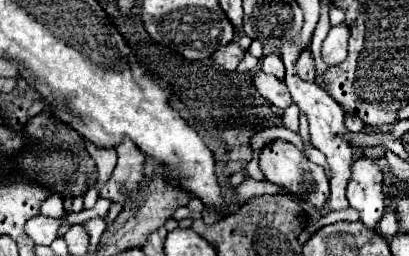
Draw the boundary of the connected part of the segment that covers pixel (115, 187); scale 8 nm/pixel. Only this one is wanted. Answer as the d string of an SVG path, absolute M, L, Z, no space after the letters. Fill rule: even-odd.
M122 140L120 144L114 146L118 152L118 164L110 176L110 180L102 186L100 196L124 204L126 192L138 188L142 180L142 166L144 166L144 154L132 140ZM124 186L124 192L120 188Z

